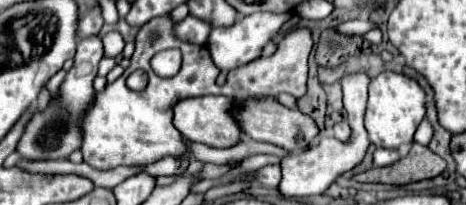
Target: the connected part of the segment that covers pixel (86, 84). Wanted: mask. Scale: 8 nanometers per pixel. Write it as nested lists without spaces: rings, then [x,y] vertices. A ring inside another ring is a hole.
[[[91,35],[91,37],[83,37],[77,41],[77,55],[75,55],[75,65],[73,69],[67,73],[59,95],[57,95],[57,103],[49,105],[45,111],[35,113],[17,145],[17,151],[21,153],[21,157],[27,159],[61,159],[61,157],[69,157],[71,151],[79,149],[81,145],[81,131],[79,131],[79,119],[81,113],[85,113],[85,109],[89,107],[89,99],[95,97],[95,89],[93,89],[93,79],[97,75],[97,67],[99,61],[103,59],[103,41],[99,35]]]

